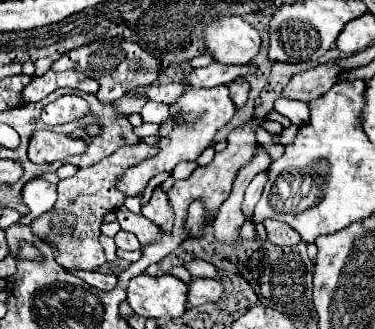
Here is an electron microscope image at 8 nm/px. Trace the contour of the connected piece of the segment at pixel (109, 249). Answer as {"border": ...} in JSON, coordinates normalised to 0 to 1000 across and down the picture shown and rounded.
{"border":[[[269,714],[269,745],[275,745],[275,763],[280,763],[285,799],[301,799],[301,793],[312,793],[312,787],[317,787],[317,781],[312,781],[307,739],[301,739],[301,726],[296,726],[296,720],[280,720],[280,714]]]}

